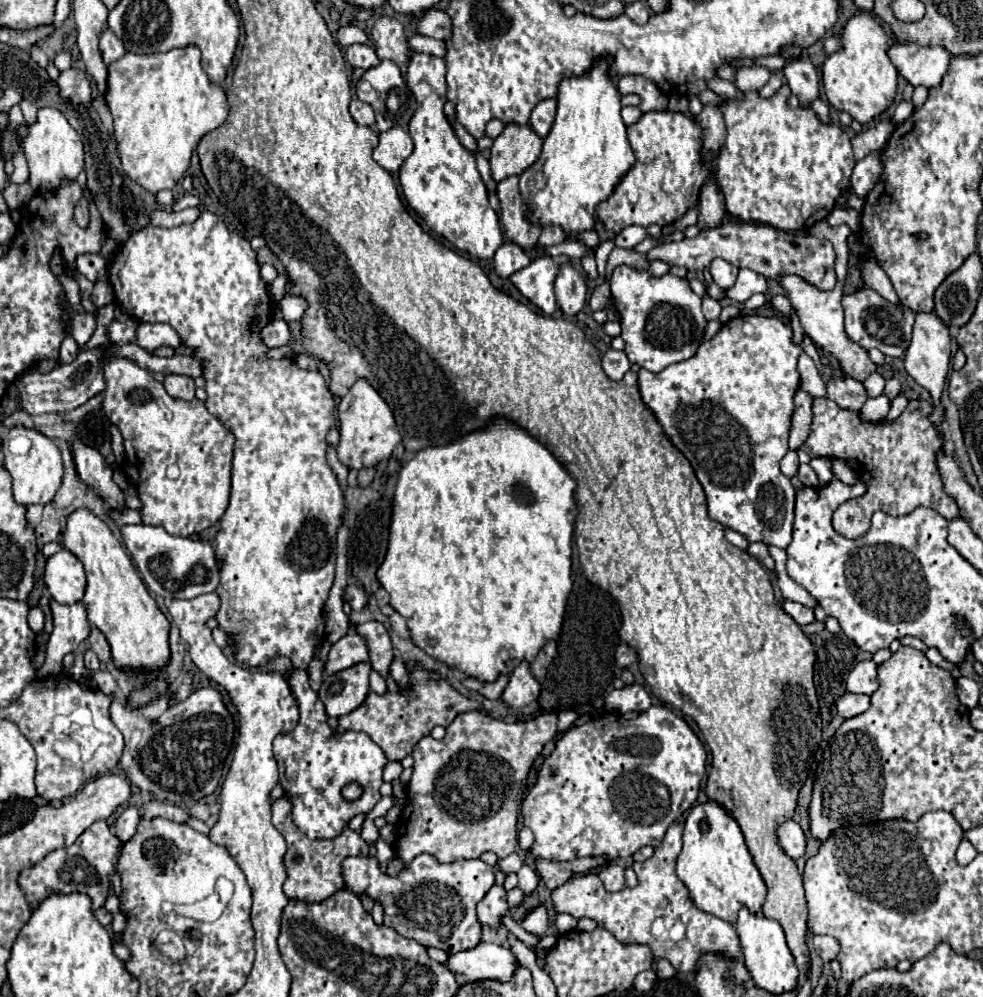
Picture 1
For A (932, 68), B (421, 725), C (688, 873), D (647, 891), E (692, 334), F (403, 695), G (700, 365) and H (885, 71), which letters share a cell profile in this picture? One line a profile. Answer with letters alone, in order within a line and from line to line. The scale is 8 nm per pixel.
A
B F
C
D
E
G
H

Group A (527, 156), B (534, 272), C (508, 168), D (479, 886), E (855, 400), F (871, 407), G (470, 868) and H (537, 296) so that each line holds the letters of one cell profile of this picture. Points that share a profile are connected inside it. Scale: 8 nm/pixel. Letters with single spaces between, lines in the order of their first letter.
A C
B H
D G
E
F

